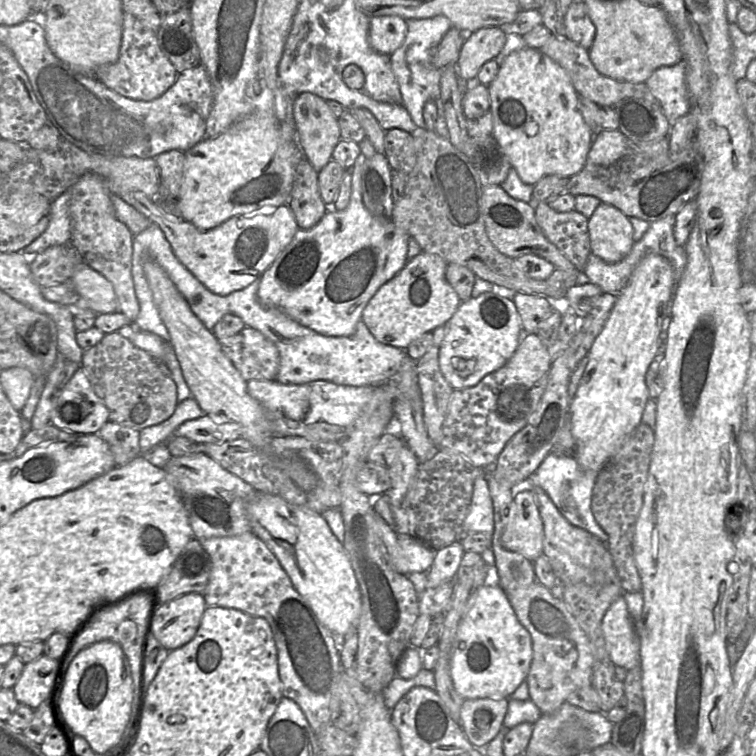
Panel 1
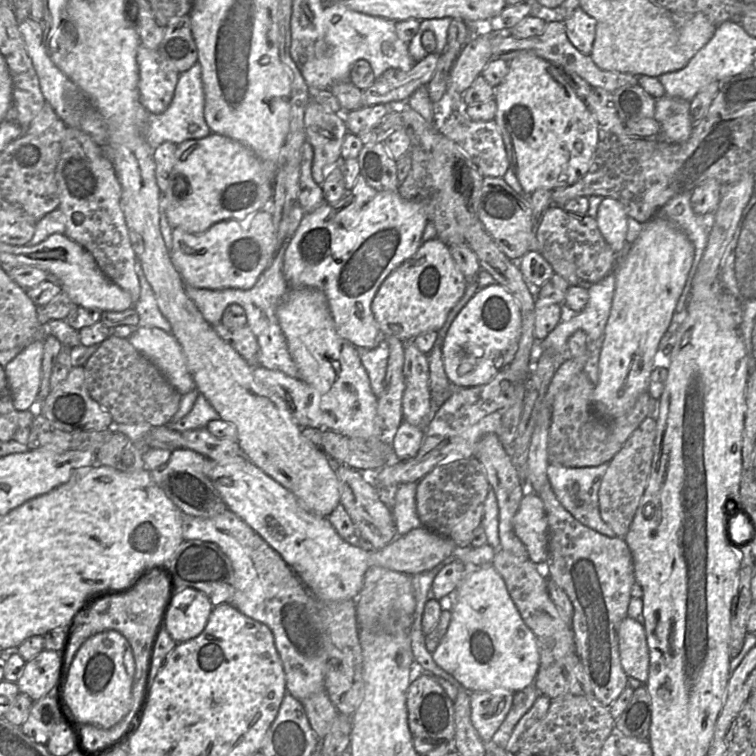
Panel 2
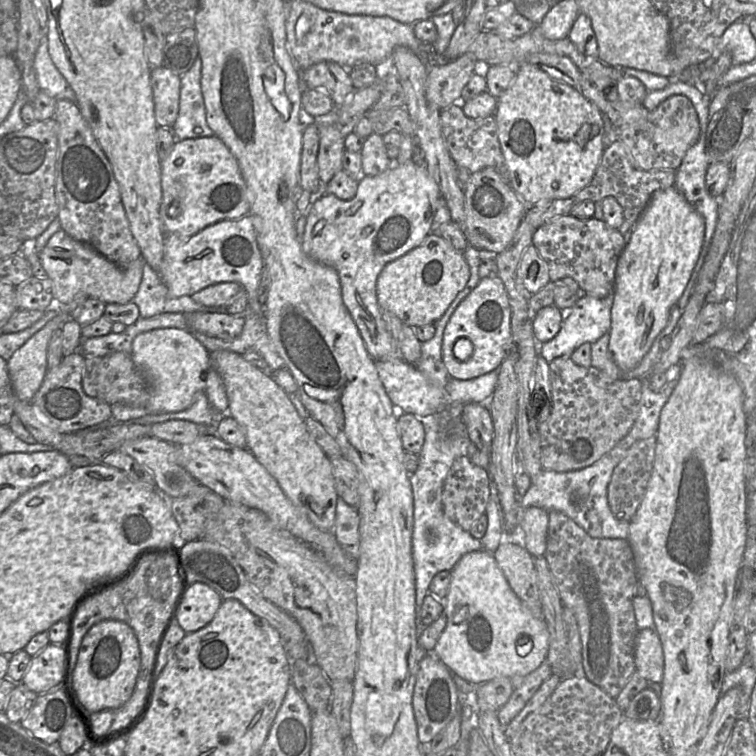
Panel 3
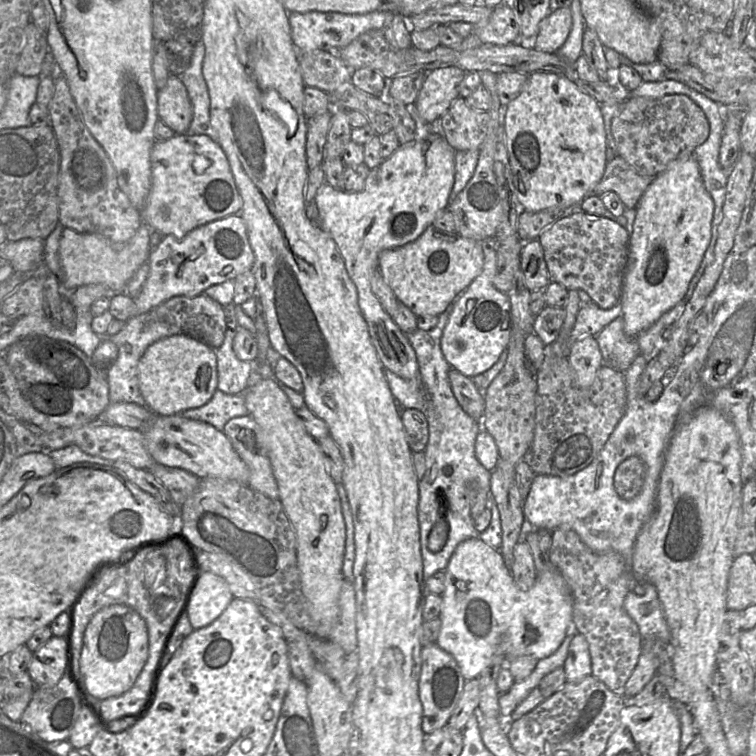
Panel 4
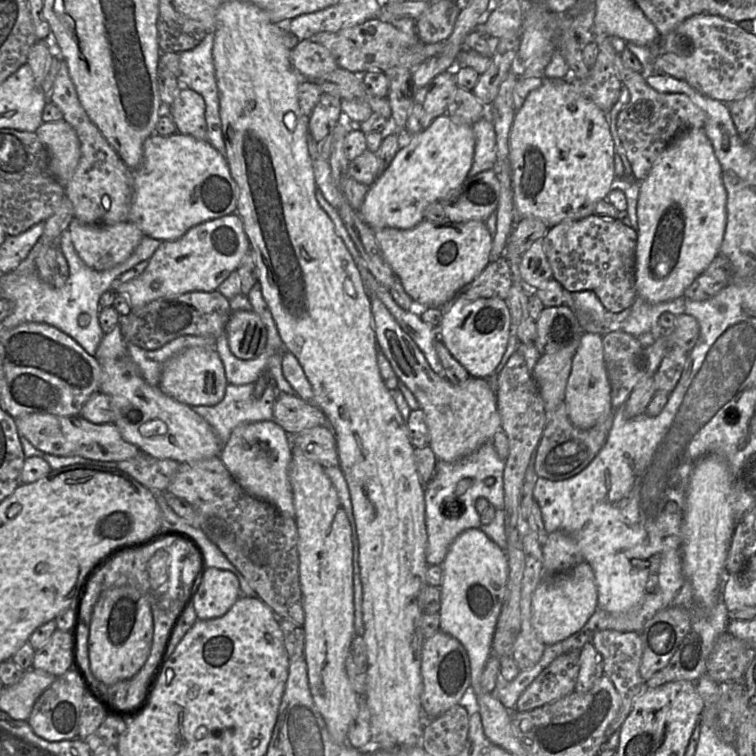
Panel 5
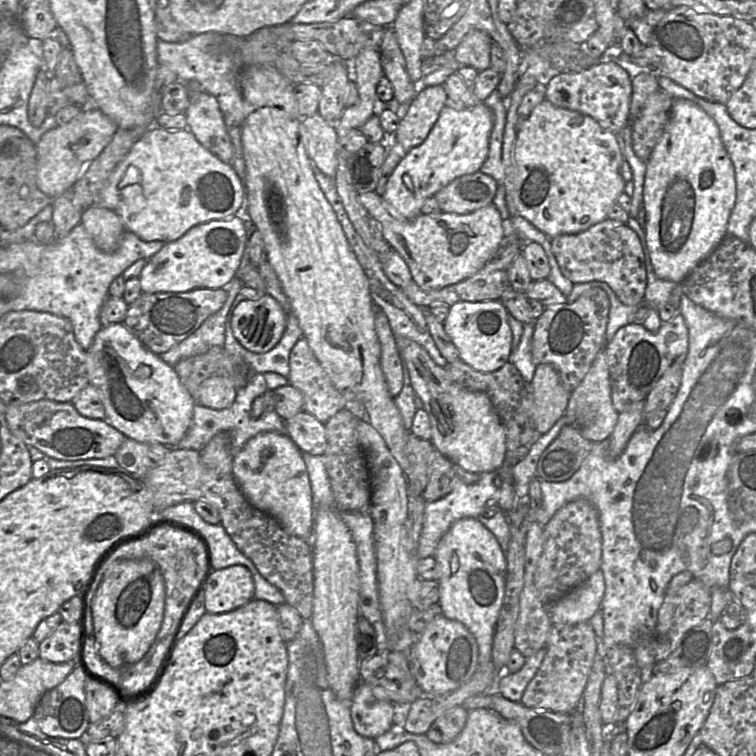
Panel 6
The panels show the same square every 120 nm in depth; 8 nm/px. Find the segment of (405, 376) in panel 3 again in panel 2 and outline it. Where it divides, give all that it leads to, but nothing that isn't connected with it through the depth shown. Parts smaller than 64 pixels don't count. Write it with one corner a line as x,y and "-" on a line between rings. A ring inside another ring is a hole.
381,335
379,344
373,349
356,347
363,367
365,368
371,389
378,397
384,386
387,371
389,347
386,338

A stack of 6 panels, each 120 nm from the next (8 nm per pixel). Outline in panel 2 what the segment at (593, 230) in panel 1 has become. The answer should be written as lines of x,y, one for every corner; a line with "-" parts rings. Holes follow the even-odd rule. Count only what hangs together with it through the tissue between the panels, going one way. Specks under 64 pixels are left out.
613,198
602,200
596,221
603,238
615,253
622,251
627,243
628,218
619,201

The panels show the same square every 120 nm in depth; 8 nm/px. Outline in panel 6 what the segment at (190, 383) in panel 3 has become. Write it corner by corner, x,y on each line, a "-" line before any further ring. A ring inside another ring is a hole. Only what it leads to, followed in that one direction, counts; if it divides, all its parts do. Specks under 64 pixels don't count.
213,376
205,379
192,397
196,405
222,410
233,404
236,391
229,379

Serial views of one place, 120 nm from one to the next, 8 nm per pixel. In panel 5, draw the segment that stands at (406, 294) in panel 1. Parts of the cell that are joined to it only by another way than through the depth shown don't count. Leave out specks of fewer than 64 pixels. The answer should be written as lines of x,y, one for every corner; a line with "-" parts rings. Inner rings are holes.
424,219
411,229
381,228
375,230
375,235
395,276
419,309
437,307
445,310
461,289
490,263
493,236
482,221
453,223

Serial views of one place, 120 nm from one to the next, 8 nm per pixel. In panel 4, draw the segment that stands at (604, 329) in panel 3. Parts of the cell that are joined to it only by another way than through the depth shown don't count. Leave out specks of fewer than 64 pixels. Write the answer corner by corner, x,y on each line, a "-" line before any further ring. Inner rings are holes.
581,302
574,328
571,332
572,341
576,342
582,337
596,336
608,324
621,316
620,302
610,309
602,309
595,302

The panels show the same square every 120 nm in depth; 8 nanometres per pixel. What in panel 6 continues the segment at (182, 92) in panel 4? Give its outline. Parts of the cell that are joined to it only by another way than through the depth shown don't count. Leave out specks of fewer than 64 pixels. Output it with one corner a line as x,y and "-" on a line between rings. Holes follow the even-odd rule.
204,92
193,94
184,114
187,129
197,141
218,159
231,164
234,149
217,99

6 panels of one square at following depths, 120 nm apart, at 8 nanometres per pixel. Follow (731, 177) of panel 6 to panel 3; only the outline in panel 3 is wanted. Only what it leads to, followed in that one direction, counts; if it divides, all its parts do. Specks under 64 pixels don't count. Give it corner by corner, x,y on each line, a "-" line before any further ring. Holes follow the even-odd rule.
675,186
656,191
635,223
617,263
614,282
614,302
611,309
609,350
622,372
641,362
657,335
666,327
670,313
681,298
699,259
705,236
703,217

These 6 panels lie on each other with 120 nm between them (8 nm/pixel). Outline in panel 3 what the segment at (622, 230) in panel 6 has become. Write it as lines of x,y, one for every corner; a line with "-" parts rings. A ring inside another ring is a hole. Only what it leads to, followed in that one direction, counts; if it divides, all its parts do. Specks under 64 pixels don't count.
572,214
561,215
539,227
532,243
547,263
550,281
571,277
587,295
598,299
614,293
618,259
627,242
618,229
610,227
605,221
593,217
580,219

